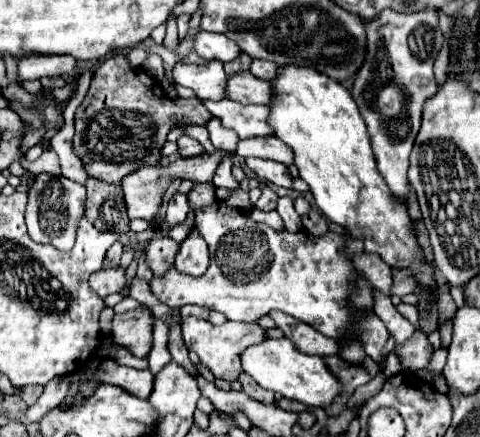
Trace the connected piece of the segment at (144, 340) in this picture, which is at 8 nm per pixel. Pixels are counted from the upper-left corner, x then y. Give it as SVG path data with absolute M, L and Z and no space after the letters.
M131 310L115 314L111 322L111 338L115 344L125 346L133 356L145 358L151 350L153 316L149 310Z

